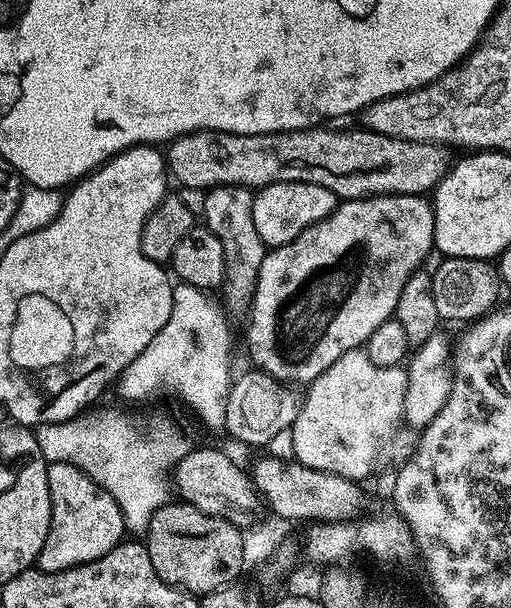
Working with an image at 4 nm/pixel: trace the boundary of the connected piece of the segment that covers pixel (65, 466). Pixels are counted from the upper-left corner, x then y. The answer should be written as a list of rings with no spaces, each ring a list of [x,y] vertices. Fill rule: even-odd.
[[[53,462],[48,465],[47,479],[49,480],[51,519],[49,520],[49,536],[45,536],[45,544],[39,553],[38,569],[45,572],[68,570],[105,556],[105,552],[109,552],[124,541],[123,513],[117,500],[113,500],[113,496],[109,496],[109,492],[95,483],[84,470],[68,462]]]

